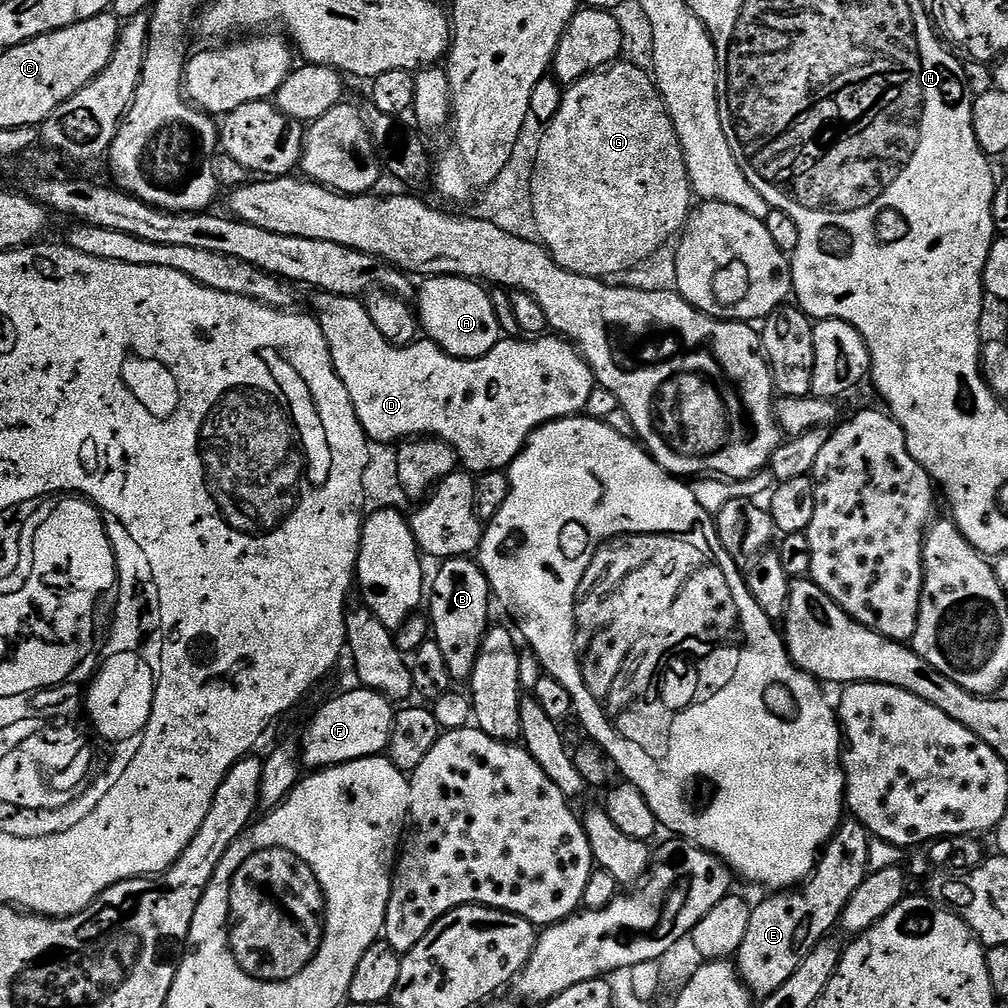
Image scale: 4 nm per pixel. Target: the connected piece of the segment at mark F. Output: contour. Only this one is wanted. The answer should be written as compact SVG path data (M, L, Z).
M355 687L326 701L313 714L304 737L299 737L298 740L298 756L305 769L333 768L335 764L387 753L392 737L393 701L381 692L375 692L373 688Z

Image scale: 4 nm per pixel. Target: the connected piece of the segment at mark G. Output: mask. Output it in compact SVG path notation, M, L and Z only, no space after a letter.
M617 62L609 67L601 68L599 72L592 72L588 76L582 77L577 84L571 85L567 89L568 92L560 100L560 105L556 108L556 113L552 116L552 121L548 124L548 129L542 132L536 146L536 165L534 166L534 174L532 175L532 201L534 202L534 222L536 223L536 234L539 243L547 248L548 253L558 262L558 266L562 266L566 270L570 270L574 274L582 274L583 276L594 276L597 278L616 278L621 273L631 270L632 267L638 266L643 259L650 258L652 254L660 247L667 245L673 238L679 237L683 233L688 218L692 214L694 207L694 193L690 182L688 181L688 171L686 170L686 162L682 154L682 146L678 142L678 134L674 130L674 122L668 117L668 107L664 104L664 97L660 94L660 89L656 87L655 79L645 69L639 68L627 62Z

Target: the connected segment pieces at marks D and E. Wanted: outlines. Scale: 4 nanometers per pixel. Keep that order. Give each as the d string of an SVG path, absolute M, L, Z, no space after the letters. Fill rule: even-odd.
M317 291L312 300L311 311L320 323L322 334L328 343L328 349L334 362L334 370L338 378L342 378L342 386L346 386L346 394L350 394L350 402L358 414L358 422L362 426L365 436L369 441L380 444L392 444L403 441L405 438L435 438L445 440L449 446L456 451L457 461L469 473L479 474L481 472L499 472L507 469L512 461L516 459L525 444L543 424L549 424L552 420L564 420L568 416L579 416L585 411L584 407L592 400L592 391L597 391L596 376L590 370L590 366L580 355L579 348L575 344L561 338L556 334L544 334L539 338L502 338L487 354L479 356L473 360L463 360L457 356L452 356L444 352L433 340L427 338L417 339L416 343L408 344L405 348L400 348L396 344L386 342L382 334L378 331L378 326L370 322L370 314L367 307L355 296L335 296L329 292Z
M844 818L831 840L824 845L816 862L816 870L795 890L780 890L768 894L764 901L753 907L750 914L750 927L746 938L736 951L734 963L736 973L745 988L757 1001L765 1000L814 950L820 941L829 935L828 931L839 925L840 915L846 902L862 886L867 878L867 858L869 857L870 833L859 820Z

